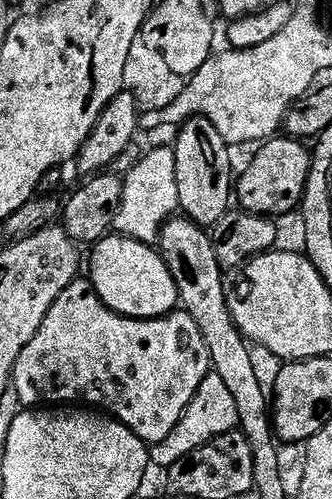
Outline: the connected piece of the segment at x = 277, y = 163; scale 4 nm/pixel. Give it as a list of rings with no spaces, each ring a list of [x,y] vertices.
[[[290,138],[279,139],[266,141],[258,149],[260,152],[252,158],[251,165],[240,176],[238,173],[233,196],[244,212],[252,212],[255,216],[280,218],[286,212],[294,213],[300,207],[310,174],[312,153],[306,143]]]

